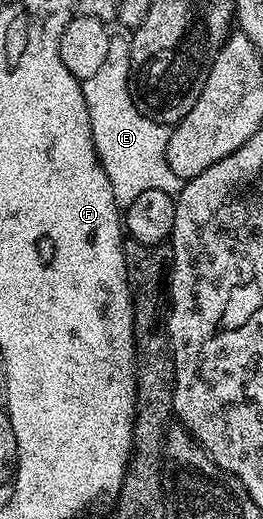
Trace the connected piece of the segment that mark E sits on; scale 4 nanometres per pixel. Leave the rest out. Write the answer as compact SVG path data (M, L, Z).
M111 36L104 64L93 73L92 79L82 82L82 90L88 103L88 119L92 123L92 139L96 155L104 167L104 175L108 175L108 183L112 183L112 199L116 199L118 206L125 207L132 203L132 199L137 199L143 191L168 191L176 195L181 191L184 182L176 175L176 171L172 171L172 167L168 167L166 152L170 129L148 119L136 107L130 76L130 37L122 36L124 37Z

